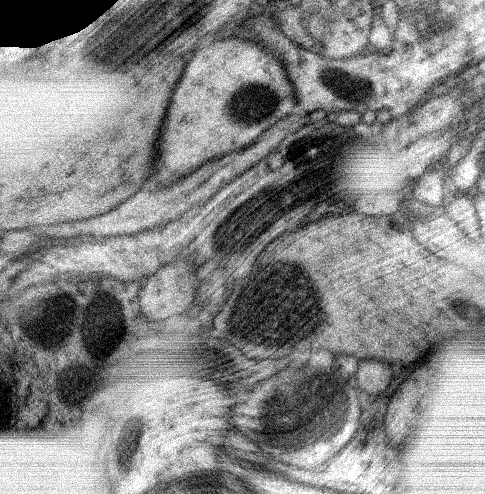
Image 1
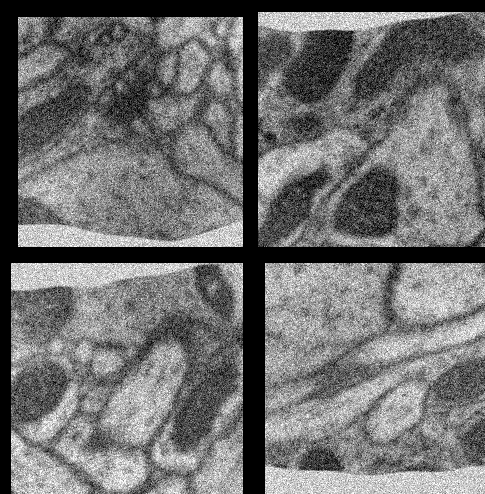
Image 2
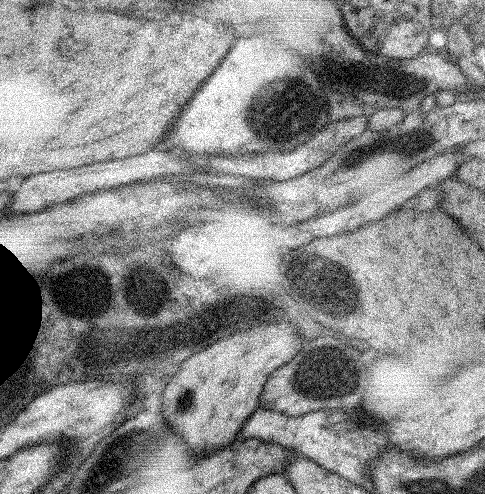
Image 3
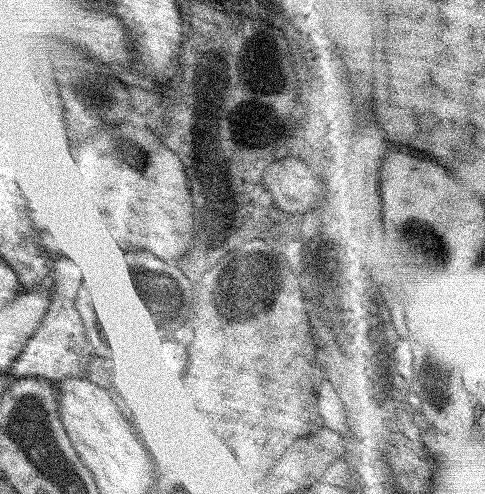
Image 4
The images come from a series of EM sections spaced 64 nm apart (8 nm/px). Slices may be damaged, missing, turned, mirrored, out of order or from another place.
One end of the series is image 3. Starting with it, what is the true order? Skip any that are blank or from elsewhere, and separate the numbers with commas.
3, 4, 1, 2

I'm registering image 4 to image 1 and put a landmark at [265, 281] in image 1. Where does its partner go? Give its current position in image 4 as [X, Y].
[269, 281]

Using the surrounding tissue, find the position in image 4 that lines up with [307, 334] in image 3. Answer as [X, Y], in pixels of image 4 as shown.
[191, 270]

